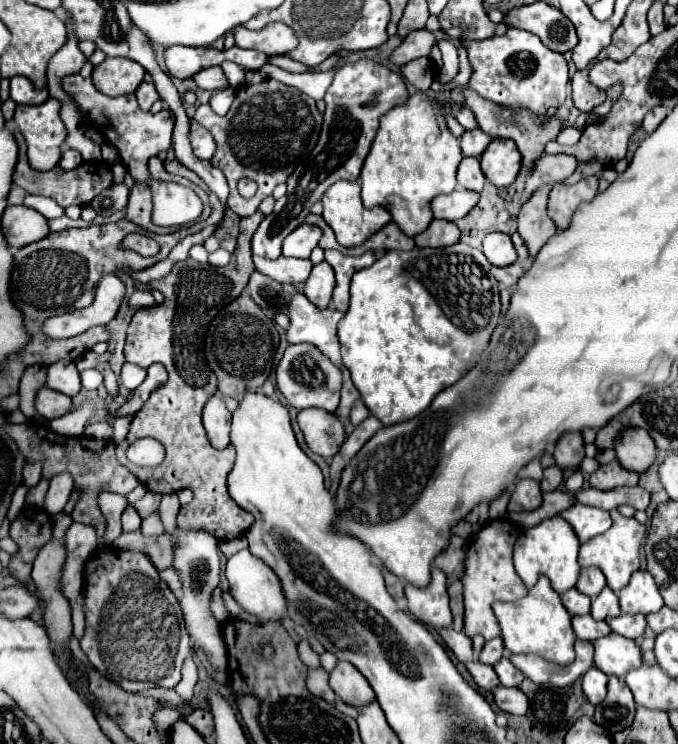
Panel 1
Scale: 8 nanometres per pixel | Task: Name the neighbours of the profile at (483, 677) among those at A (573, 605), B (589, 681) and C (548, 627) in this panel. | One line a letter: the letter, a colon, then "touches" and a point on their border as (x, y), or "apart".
A: apart
B: apart
C: apart

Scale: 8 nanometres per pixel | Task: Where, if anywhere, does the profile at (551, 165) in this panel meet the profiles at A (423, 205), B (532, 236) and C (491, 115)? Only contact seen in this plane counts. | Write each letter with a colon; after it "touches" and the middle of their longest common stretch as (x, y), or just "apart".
A: apart
B: touches (538, 188)
C: touches (534, 161)

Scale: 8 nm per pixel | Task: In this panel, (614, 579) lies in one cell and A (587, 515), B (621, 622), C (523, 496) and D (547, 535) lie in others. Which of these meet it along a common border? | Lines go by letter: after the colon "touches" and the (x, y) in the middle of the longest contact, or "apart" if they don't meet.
A: touches (603, 532)
B: apart
C: apart
D: touches (577, 557)

